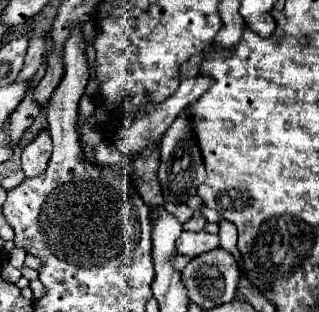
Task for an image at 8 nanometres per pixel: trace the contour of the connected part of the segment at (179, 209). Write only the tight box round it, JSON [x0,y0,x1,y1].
[165,203,193,223]

